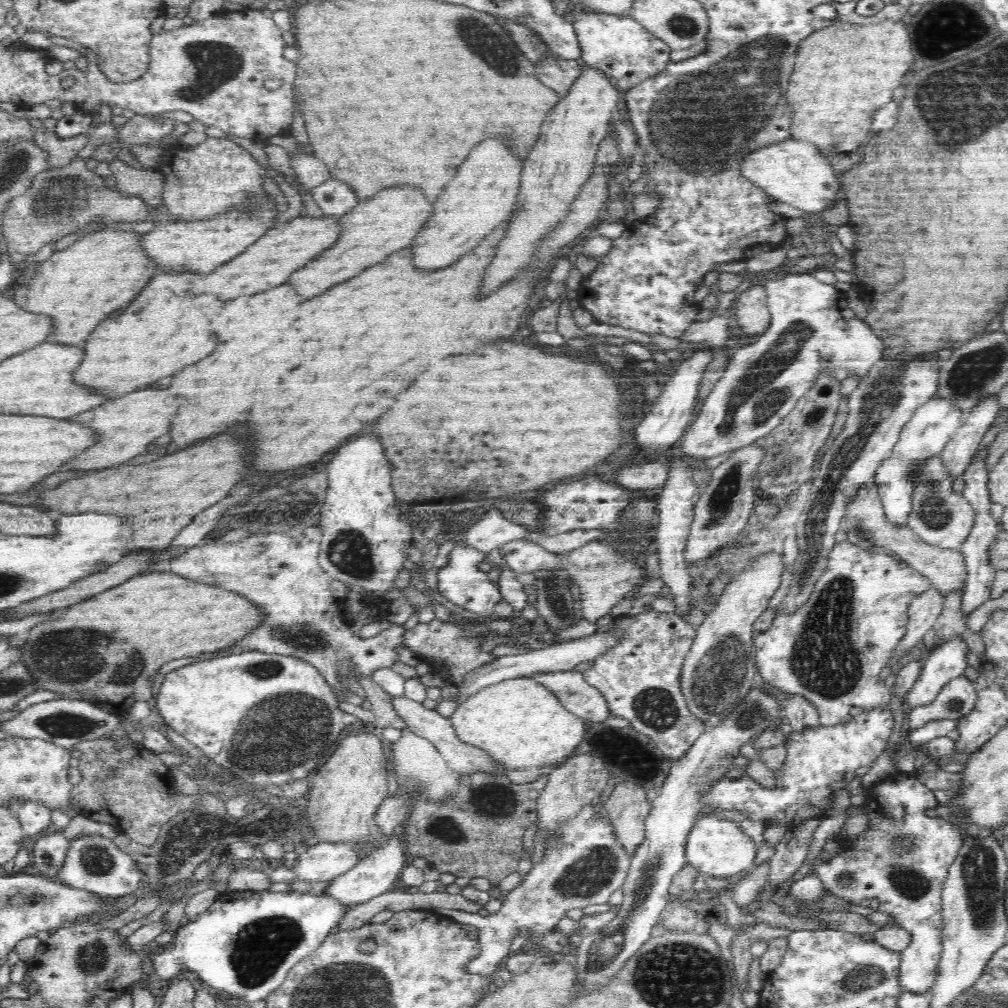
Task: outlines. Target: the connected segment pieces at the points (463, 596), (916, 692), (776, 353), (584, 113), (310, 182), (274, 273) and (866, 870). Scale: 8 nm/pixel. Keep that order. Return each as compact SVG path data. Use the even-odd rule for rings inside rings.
M457 545L447 556L448 564L437 571L437 590L438 594L459 607L490 619L494 606L502 600L503 596L500 589L498 589L498 585L493 584L489 577L486 576L487 572L478 569L478 564L484 561L485 556L485 552L472 546Z
M962 637L939 641L924 661L920 678L904 696L903 714L906 716L913 708L930 704L950 679L965 676L968 652L968 643Z
M776 274L768 277L764 286L771 314L769 330L753 343L731 350L723 375L684 433L681 446L686 456L694 459L712 458L753 444L780 426L781 420L794 411L798 400L814 386L820 374L831 374L838 381L848 376L859 376L861 380L878 360L885 358L884 341L865 321L856 317L848 305L846 294L836 290L834 285L823 284L810 274Z
M590 67L580 72L566 96L548 112L548 118L542 124L542 134L522 166L516 212L506 230L506 238L498 244L492 264L486 268L480 286L482 296L502 288L512 276L518 276L518 272L530 264L528 260L534 260L534 252L538 250L536 244L570 212L570 204L580 194L586 180L597 172L598 146L610 134L611 116L618 112L616 105L622 97L623 93L617 90L610 77Z
M284 135L271 136L266 140L266 144L271 146L277 144L282 146L290 156L290 166L299 182L306 188L311 189L320 184L324 184L327 180L332 179L331 172L324 166L322 160L308 156L302 152L302 148L294 148L294 138L284 138Z
M327 215L322 219L299 216L290 222L279 224L268 229L254 242L254 246L248 246L246 252L238 254L238 258L232 258L232 262L226 262L218 270L194 282L190 294L214 294L220 300L234 300L238 296L260 294L270 286L284 284L298 266L304 266L316 254L330 248L330 244L336 242L338 232L340 232L338 217Z
M897 771L896 773L890 775L888 778L868 789L866 802L863 805L864 814L869 821L869 829L863 835L860 835L853 843L850 844L847 844L847 840L845 837L839 836L840 841L842 841L842 853L836 854L836 856L833 856L830 860L827 861L822 861L822 859L819 859L818 855L815 866L810 870L816 871L816 873L820 876L820 879L822 880L823 886L826 888L826 891L830 891L832 895L840 897L846 901L850 901L851 904L860 905L863 908L870 908L884 914L889 914L889 916L893 918L893 924L899 926L900 928L903 928L904 930L907 930L911 934L911 941L909 942L909 945L901 952L901 961L899 968L900 990L925 994L928 994L928 992L930 992L931 990L931 987L933 986L933 982L935 980L935 970L939 966L941 952L943 951L943 922L941 917L943 885L944 882L946 882L947 880L949 866L954 862L954 859L958 856L958 851L960 850L960 847L963 845L963 834L960 833L959 828L956 827L954 823L950 823L950 821L944 820L940 816L936 816L936 818L930 818L930 816L926 816L926 810L941 806L941 803L937 800L936 793L937 792L930 790L928 787L922 784L922 782L919 782L918 778L914 776L914 774ZM844 875L849 878L848 883L844 883L844 881L842 881Z

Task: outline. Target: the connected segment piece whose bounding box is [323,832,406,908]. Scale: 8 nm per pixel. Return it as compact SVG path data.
M397 832L390 836L387 841L384 841L376 850L362 856L352 870L348 870L348 872L334 878L324 890L324 896L334 897L340 903L344 903L346 907L350 905L350 908L352 908L354 905L361 905L371 898L386 894L386 892L393 890L400 881L400 874L406 866L404 853L403 838L400 832Z

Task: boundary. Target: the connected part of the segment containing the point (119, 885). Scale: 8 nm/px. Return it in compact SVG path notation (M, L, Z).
M90 834L70 840L64 864L57 872L58 881L102 898L120 898L135 892L141 885L142 872L136 861L114 844L112 838Z

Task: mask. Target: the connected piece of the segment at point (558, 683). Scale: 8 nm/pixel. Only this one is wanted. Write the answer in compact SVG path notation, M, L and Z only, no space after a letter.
M575 669L530 676L550 689L567 711L592 722L606 720L610 709L602 693L588 684L584 675Z

